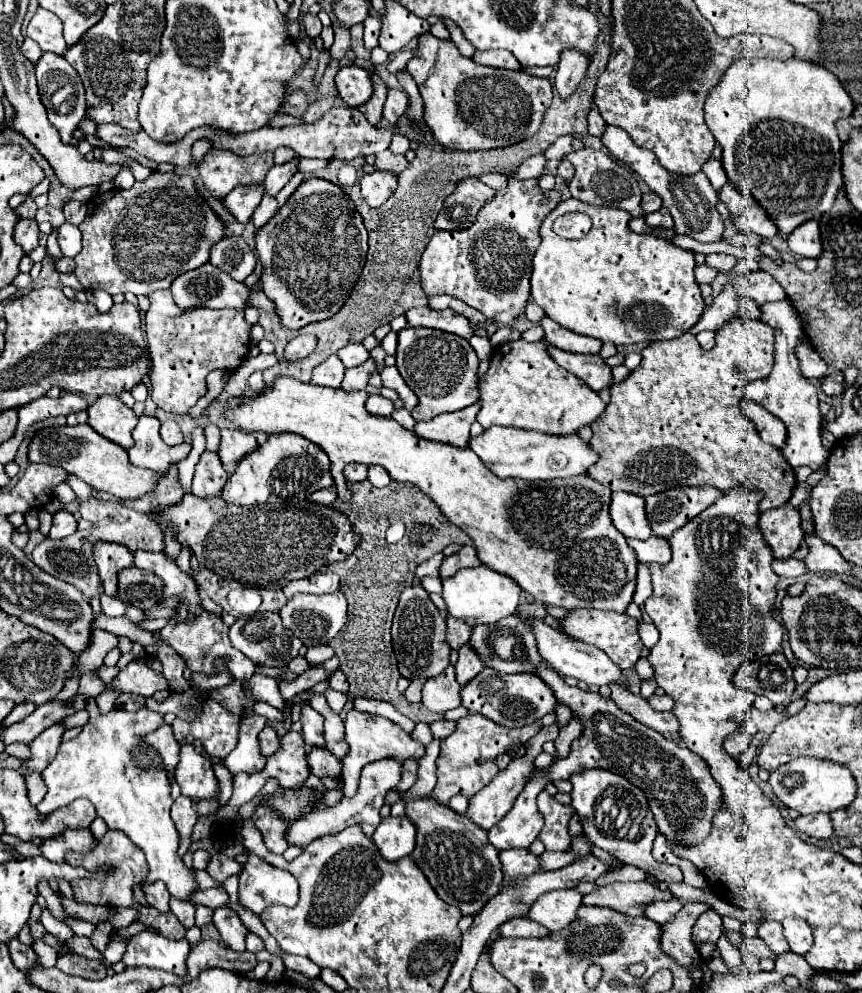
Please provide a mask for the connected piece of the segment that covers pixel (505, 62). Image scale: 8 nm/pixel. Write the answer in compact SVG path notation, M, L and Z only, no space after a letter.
M489 50L489 52L475 52L473 60L483 66L495 66L495 68L505 68L505 70L519 70L521 64L517 58L507 52L507 50Z

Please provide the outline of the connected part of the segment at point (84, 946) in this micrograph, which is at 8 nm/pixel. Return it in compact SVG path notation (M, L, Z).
M74 936L68 941L65 941L65 950L61 952L62 954L72 953L83 955L89 959L95 959L100 963L104 963L103 953L97 951L90 942L90 939L87 937L78 937Z

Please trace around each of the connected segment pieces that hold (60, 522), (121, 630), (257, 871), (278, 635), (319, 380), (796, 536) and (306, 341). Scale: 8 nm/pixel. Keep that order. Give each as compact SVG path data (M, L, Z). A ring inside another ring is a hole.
M59 510L53 514L53 526L49 532L49 538L65 538L77 530L77 522L71 512Z
M97 614L93 618L93 630L107 630L115 636L127 636L133 642L139 642L141 646L149 646L153 644L153 636L147 630L141 630L137 624L133 624L127 616L119 616L119 618L109 618L105 614Z
M249 854L249 862L239 876L239 904L255 914L275 904L295 906L299 900L297 888L297 880L287 870L279 870Z
M255 612L253 616L239 618L229 630L229 640L233 648L243 652L257 666L277 666L277 668L287 666L303 646L301 640L297 640L295 636L291 636L287 628L283 628L283 622L275 612Z
M333 354L333 356L329 356L323 364L319 364L319 366L313 370L311 382L317 384L317 386L339 388L339 386L341 386L341 380L343 380L343 372L345 372L343 362L339 360L337 354Z
M791 504L761 514L761 532L775 558L791 558L803 540L799 512Z
M307 334L307 336L297 336L297 338L293 338L293 340L287 344L287 348L285 348L285 358L291 360L291 362L301 360L301 358L309 356L309 354L315 350L315 346L317 346L315 336L311 336L311 334Z

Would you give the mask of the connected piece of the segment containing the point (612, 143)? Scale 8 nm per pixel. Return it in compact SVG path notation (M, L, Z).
M605 126L603 136L601 136L603 146L623 164L627 164L637 176L641 176L641 180L663 200L663 206L671 212L673 220L675 220L675 232L679 234L687 234L699 242L717 242L723 236L723 222L719 212L715 210L715 190L711 188L709 180L705 178L703 172L693 174L693 176L677 176L671 174L667 170L663 170L663 166L657 162L657 158L647 152L645 148L639 148L637 144L633 144L627 136L627 132L613 128L613 126Z

